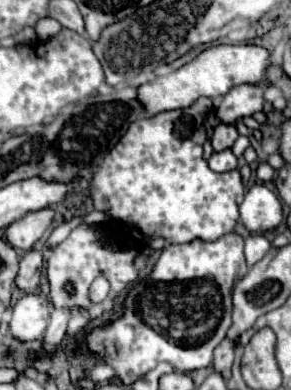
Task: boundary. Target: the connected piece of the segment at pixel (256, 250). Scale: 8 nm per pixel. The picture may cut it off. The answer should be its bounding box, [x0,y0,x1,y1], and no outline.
[245,235,271,265]

